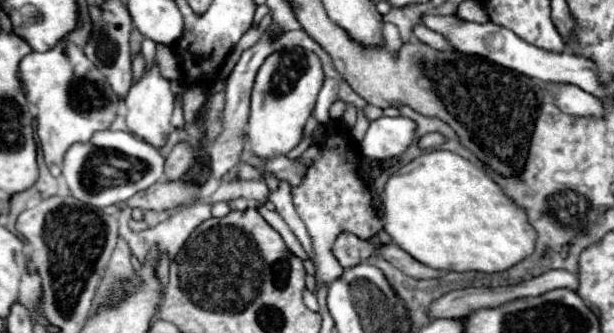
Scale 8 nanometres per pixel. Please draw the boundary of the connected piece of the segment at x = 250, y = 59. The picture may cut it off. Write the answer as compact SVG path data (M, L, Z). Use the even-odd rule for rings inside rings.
M264 35L254 47L246 49L240 57L240 61L236 63L236 67L232 69L230 77L226 79L226 107L222 113L222 133L218 135L218 139L206 147L206 153L210 157L210 169L212 169L212 177L218 181L224 173L232 171L238 163L240 163L240 153L246 147L246 133L244 127L248 123L248 113L250 113L250 91L254 85L254 77L260 69L260 65L264 63L264 59L274 51L272 47L272 37Z

